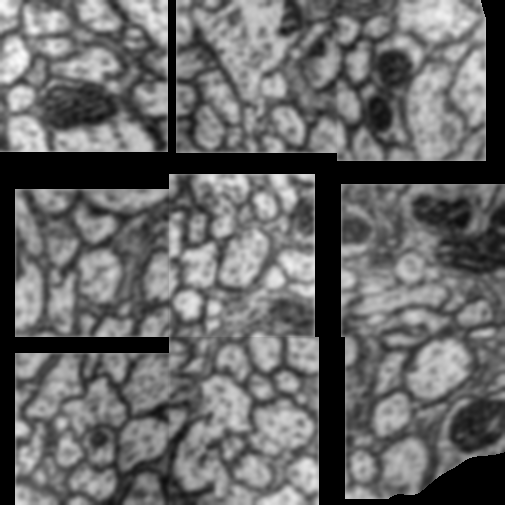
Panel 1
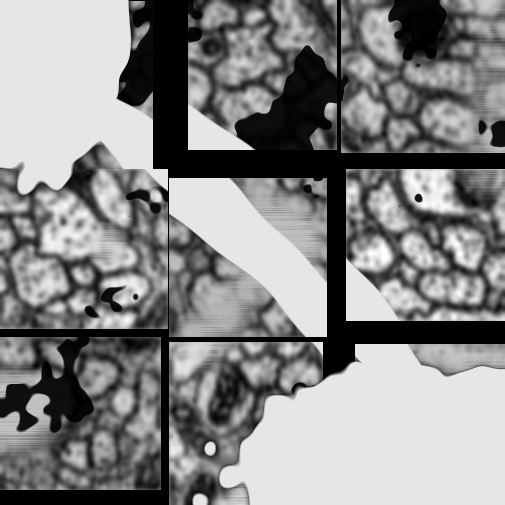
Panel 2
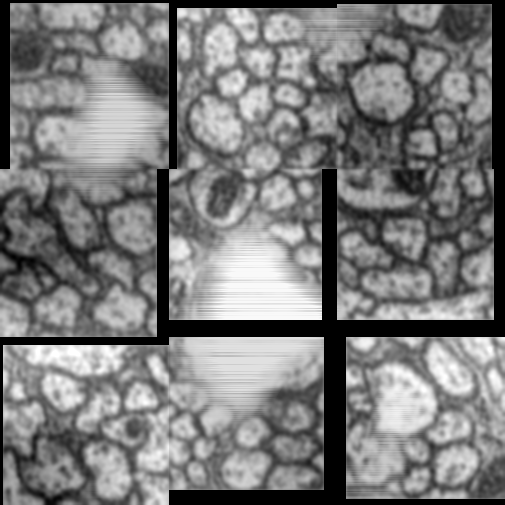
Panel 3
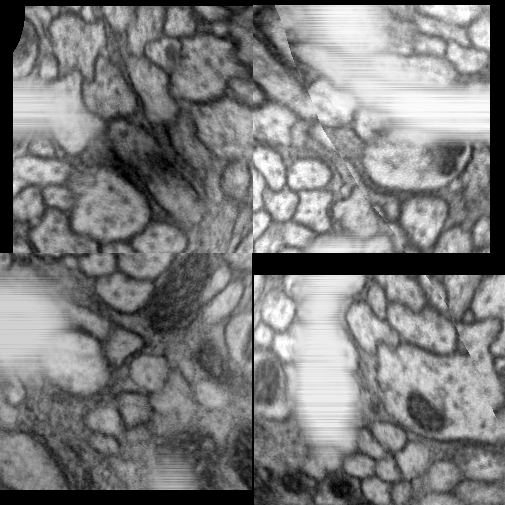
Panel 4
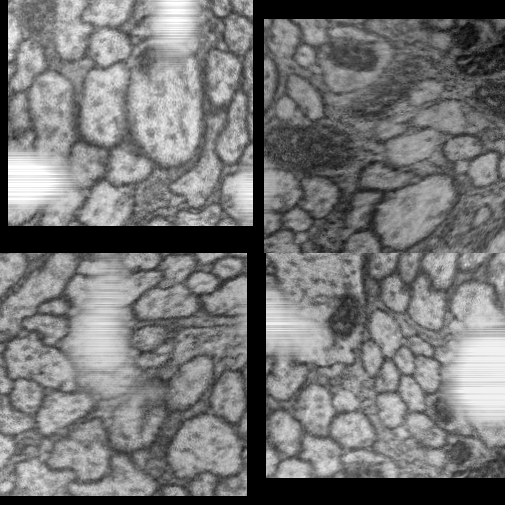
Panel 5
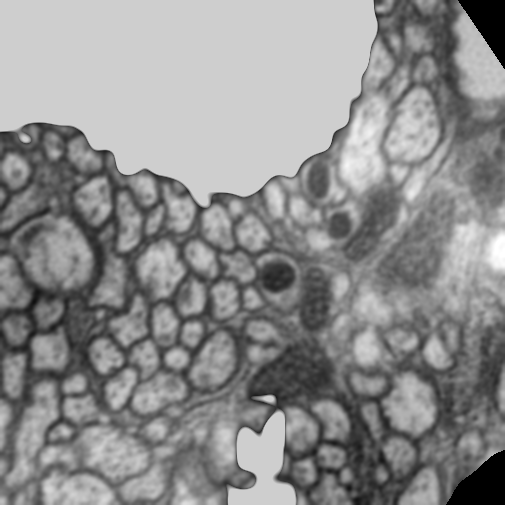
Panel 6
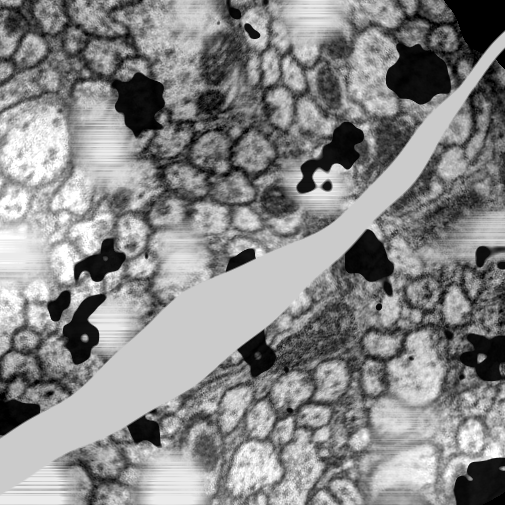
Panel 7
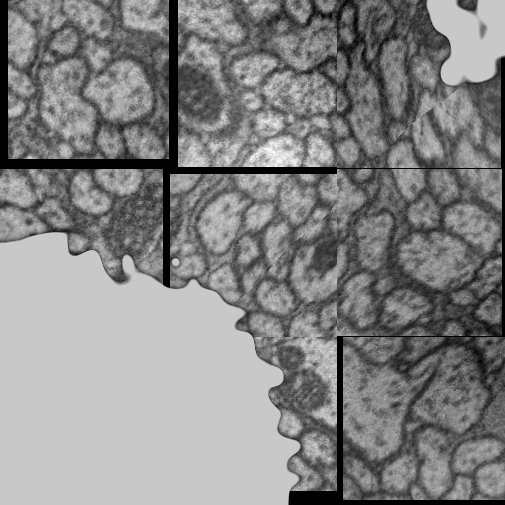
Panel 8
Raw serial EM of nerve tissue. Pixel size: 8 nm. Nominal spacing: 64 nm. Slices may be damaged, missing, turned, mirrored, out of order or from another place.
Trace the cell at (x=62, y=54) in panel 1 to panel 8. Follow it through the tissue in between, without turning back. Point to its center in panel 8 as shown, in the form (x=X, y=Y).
(x=490, y=311)

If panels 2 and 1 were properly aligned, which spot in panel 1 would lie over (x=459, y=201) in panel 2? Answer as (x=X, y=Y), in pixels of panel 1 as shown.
(x=107, y=110)

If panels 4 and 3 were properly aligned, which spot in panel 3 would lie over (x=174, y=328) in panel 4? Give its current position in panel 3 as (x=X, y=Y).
(x=476, y=36)

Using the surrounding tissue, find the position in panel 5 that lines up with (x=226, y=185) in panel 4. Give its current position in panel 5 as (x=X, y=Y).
(x=161, y=346)

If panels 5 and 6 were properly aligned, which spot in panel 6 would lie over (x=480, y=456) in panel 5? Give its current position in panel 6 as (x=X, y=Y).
(x=358, y=219)

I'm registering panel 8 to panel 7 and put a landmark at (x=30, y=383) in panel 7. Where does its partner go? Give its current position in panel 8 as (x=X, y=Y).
(x=328, y=60)

